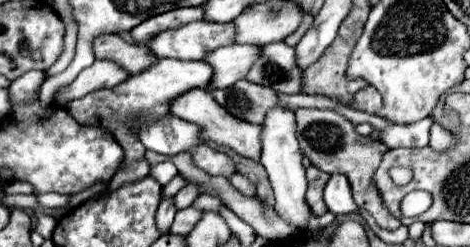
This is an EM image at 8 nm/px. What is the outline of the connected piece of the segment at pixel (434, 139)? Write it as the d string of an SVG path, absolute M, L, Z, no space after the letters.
M433 125L433 127L431 127L429 145L431 145L433 149L447 149L451 143L453 143L451 133L447 133L441 125Z

